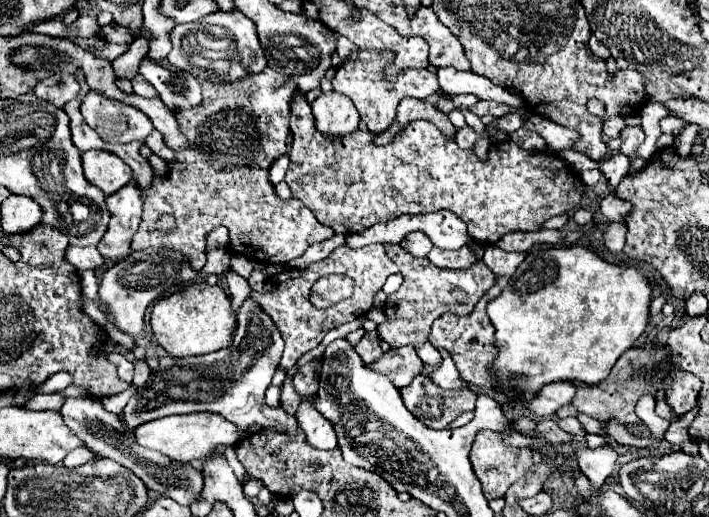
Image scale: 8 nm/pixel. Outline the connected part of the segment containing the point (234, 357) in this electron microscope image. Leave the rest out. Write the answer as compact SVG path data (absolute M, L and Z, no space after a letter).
M245 298L237 312L237 330L231 346L201 356L159 358L159 368L151 372L145 386L137 388L125 412L133 412L133 428L171 414L215 412L237 424L241 432L253 422L259 422L263 428L295 434L299 428L295 416L287 414L283 408L269 408L265 404L265 390L271 384L281 354L283 338L277 326L259 310L257 302Z

